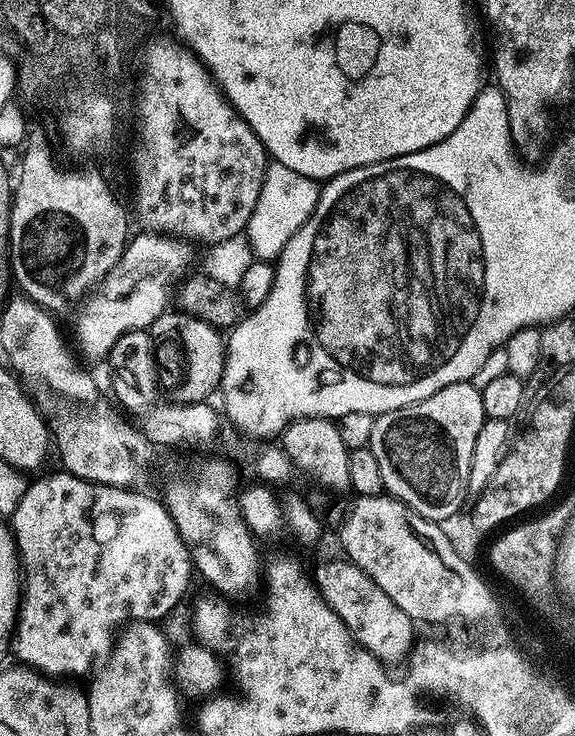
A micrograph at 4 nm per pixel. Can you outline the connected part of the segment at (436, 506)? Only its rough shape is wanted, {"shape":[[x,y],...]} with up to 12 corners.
{"shape":[[480,390],[375,417],[385,493],[445,522],[468,496]]}

